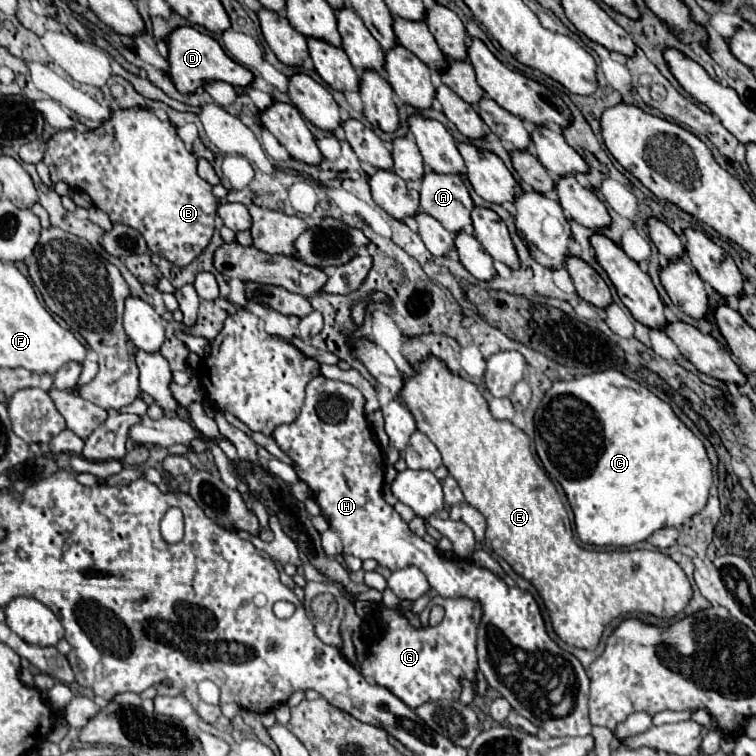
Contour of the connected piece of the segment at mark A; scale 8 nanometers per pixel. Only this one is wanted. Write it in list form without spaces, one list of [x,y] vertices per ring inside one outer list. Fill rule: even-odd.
[[[426,172],[420,190],[422,212],[436,218],[446,230],[458,234],[460,230],[472,230],[470,212],[474,202],[460,176]]]

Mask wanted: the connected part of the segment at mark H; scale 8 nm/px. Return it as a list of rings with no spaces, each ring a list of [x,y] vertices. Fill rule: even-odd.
[[[324,376],[312,378],[300,416],[292,424],[278,426],[272,438],[294,460],[298,480],[308,484],[328,526],[340,534],[344,554],[360,560],[372,558],[392,572],[416,566],[442,598],[468,598],[482,606],[476,640],[478,666],[486,682],[510,702],[512,710],[550,736],[588,736],[592,732],[588,718],[590,680],[578,658],[550,640],[532,594],[518,586],[508,588],[502,578],[470,560],[446,560],[434,544],[416,536],[384,502],[384,456],[372,440],[364,416],[364,396],[358,388]]]

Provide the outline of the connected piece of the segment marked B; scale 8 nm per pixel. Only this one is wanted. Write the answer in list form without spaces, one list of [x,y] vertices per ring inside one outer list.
[[[116,110],[104,124],[86,134],[76,130],[56,132],[48,140],[44,164],[50,170],[52,182],[64,180],[72,190],[86,192],[94,206],[104,210],[112,222],[138,230],[152,254],[160,254],[176,266],[190,264],[210,244],[218,208],[212,186],[196,174],[198,158],[184,148],[176,128],[170,122],[158,120],[148,110]]]

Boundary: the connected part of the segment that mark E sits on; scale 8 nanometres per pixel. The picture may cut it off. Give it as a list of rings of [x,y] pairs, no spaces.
[[[430,356],[416,370],[416,378],[408,378],[400,392],[402,402],[412,412],[416,428],[424,432],[442,454],[442,462],[450,476],[456,478],[466,502],[486,516],[486,548],[504,558],[518,576],[532,582],[550,614],[552,628],[562,642],[574,648],[594,650],[600,644],[606,626],[626,614],[644,612],[656,614],[662,620],[672,620],[686,610],[692,600],[692,586],[684,570],[668,554],[662,554],[660,550],[594,552],[580,548],[554,484],[532,456],[530,438],[512,422],[494,420],[482,392],[472,382],[452,374],[438,358]]]

